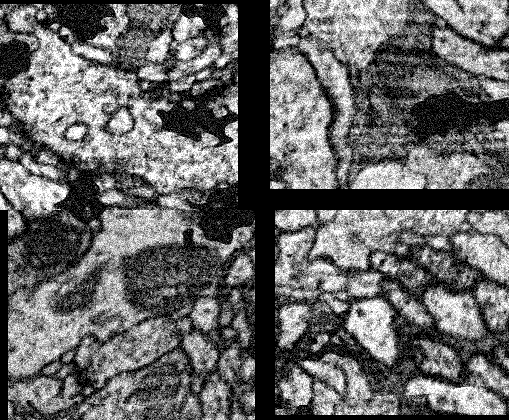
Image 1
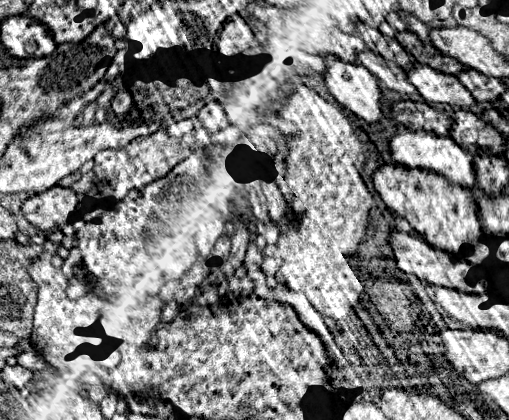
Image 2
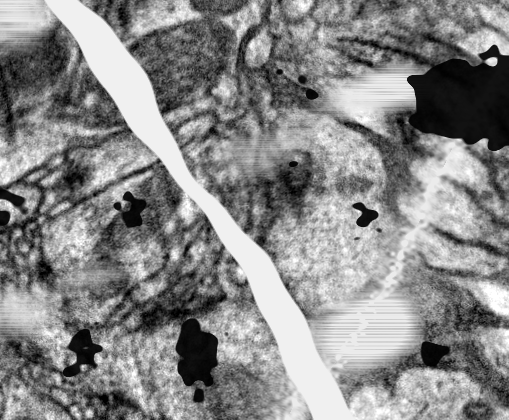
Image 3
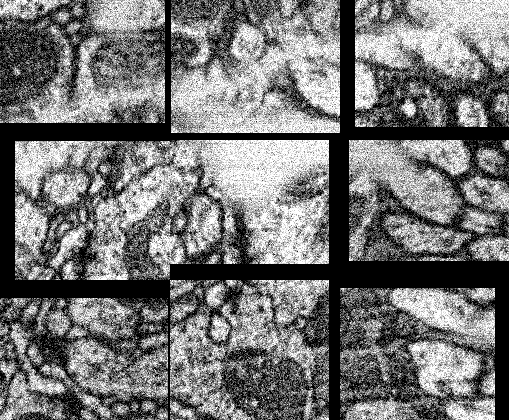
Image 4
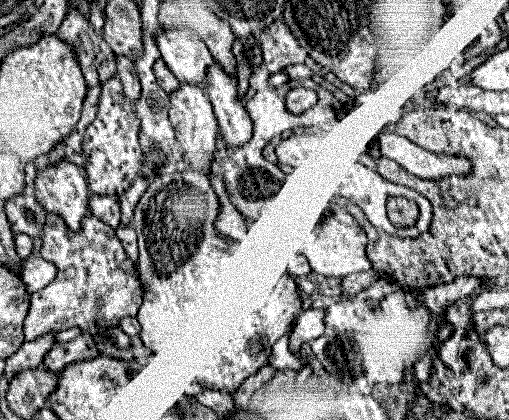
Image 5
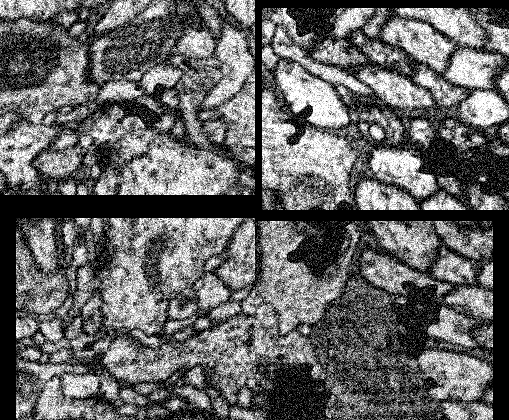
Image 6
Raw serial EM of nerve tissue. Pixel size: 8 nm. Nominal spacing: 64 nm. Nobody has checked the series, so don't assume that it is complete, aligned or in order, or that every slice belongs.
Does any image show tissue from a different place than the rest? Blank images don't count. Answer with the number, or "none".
5

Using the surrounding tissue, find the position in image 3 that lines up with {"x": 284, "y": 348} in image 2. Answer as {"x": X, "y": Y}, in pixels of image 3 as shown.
{"x": 251, "y": 361}

